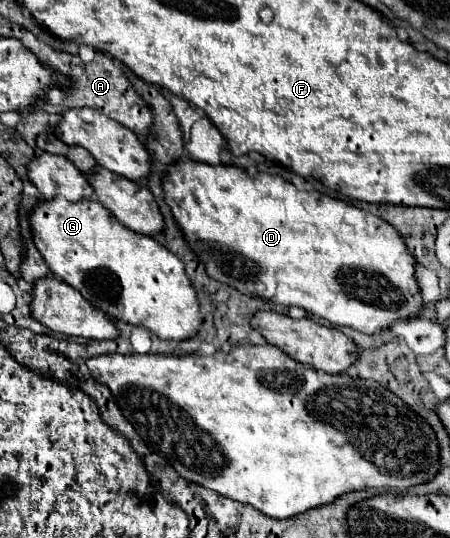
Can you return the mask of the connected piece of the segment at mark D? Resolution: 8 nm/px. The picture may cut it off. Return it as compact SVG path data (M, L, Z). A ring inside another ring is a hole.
M181 159L177 165L173 165L169 169L169 173L163 179L163 189L165 189L167 205L171 207L177 223L181 225L189 247L205 263L207 273L213 279L235 287L241 293L263 297L263 299L269 299L273 303L287 305L287 307L291 307L291 305L303 307L309 311L309 315L327 319L331 325L347 325L347 327L353 327L353 329L357 329L361 333L369 333L369 335L379 335L381 331L389 329L395 321L411 319L423 309L423 297L421 297L421 291L417 285L417 277L415 277L417 261L415 261L415 255L411 253L411 249L405 245L403 237L399 237L397 229L393 225L389 225L387 221L383 221L381 217L367 213L351 203L345 203L339 197L331 197L331 195L319 193L319 191L301 191L293 183L285 181L279 175L257 173L255 177L249 177L245 173L245 169L241 169L241 167L215 167L215 165L191 161L191 159Z

